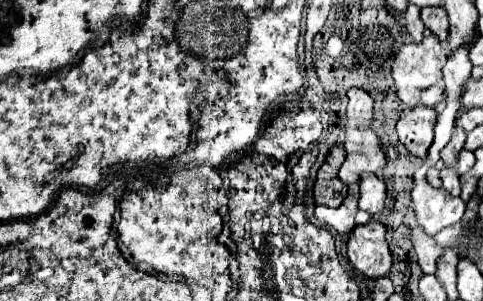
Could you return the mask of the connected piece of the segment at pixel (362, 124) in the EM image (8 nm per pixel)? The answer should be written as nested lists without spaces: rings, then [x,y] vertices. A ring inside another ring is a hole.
[[[351,88],[347,92],[349,96],[349,106],[347,106],[347,138],[345,138],[345,148],[347,148],[347,158],[339,170],[341,182],[347,186],[357,184],[363,172],[377,172],[385,166],[385,152],[381,146],[379,136],[371,130],[373,124],[373,98],[361,90],[361,88]]]

